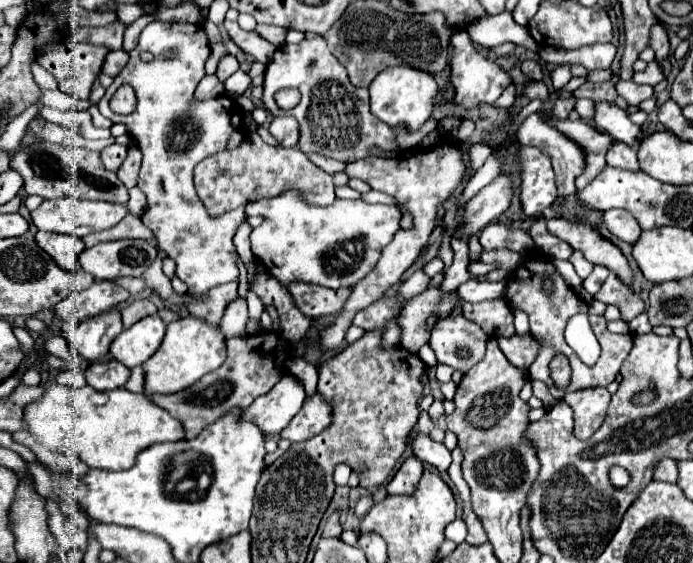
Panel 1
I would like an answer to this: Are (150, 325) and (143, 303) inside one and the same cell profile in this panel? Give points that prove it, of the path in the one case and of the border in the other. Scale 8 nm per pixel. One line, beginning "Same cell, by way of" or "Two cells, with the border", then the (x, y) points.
Two cells, with the border (123, 328), (130, 328), (133, 324), (135, 324), (135, 322), (141, 321), (141, 318), (145, 318), (145, 316), (150, 316), (151, 314), (158, 313)

